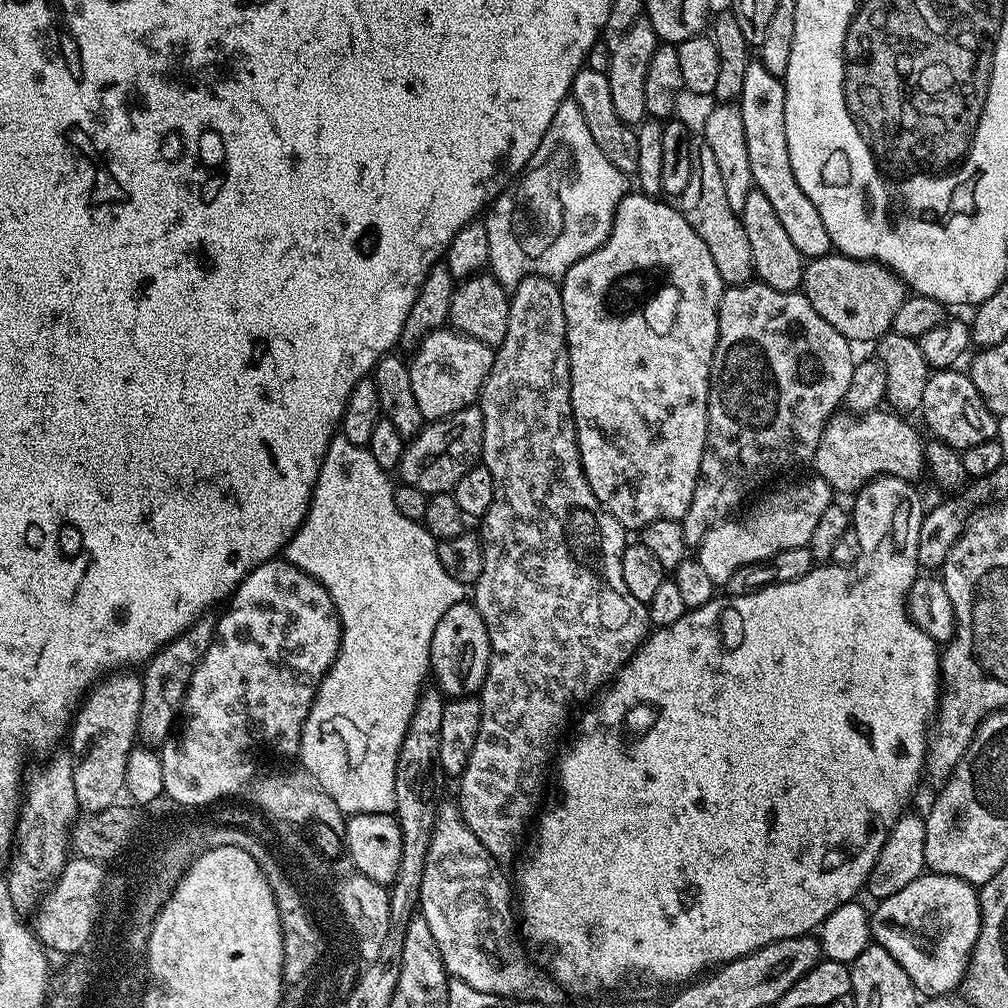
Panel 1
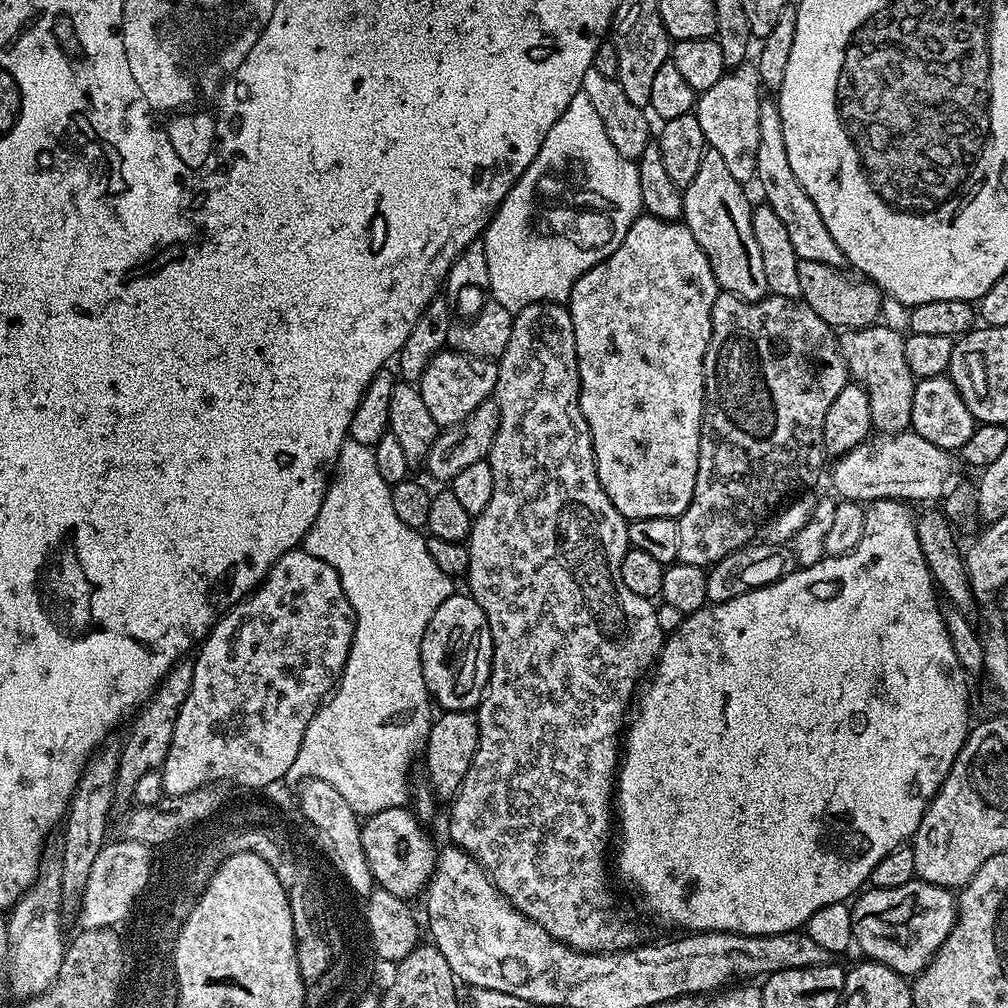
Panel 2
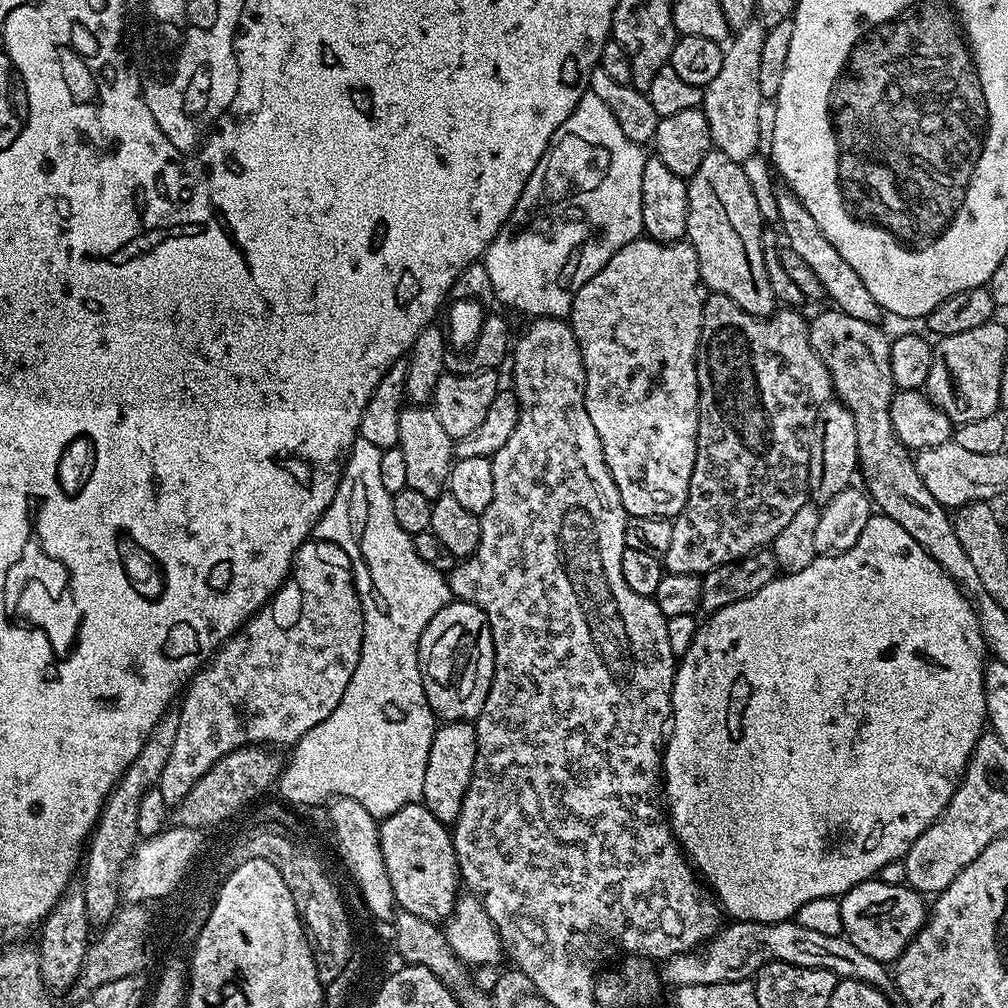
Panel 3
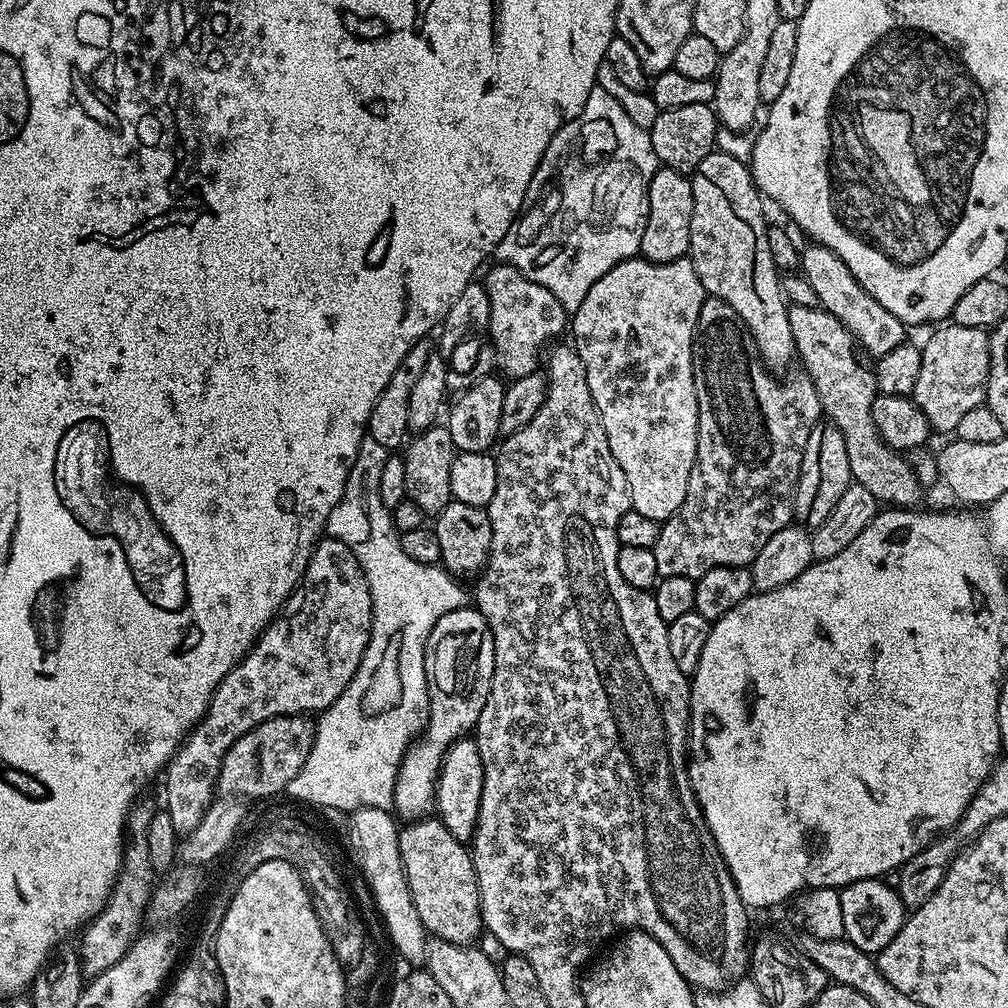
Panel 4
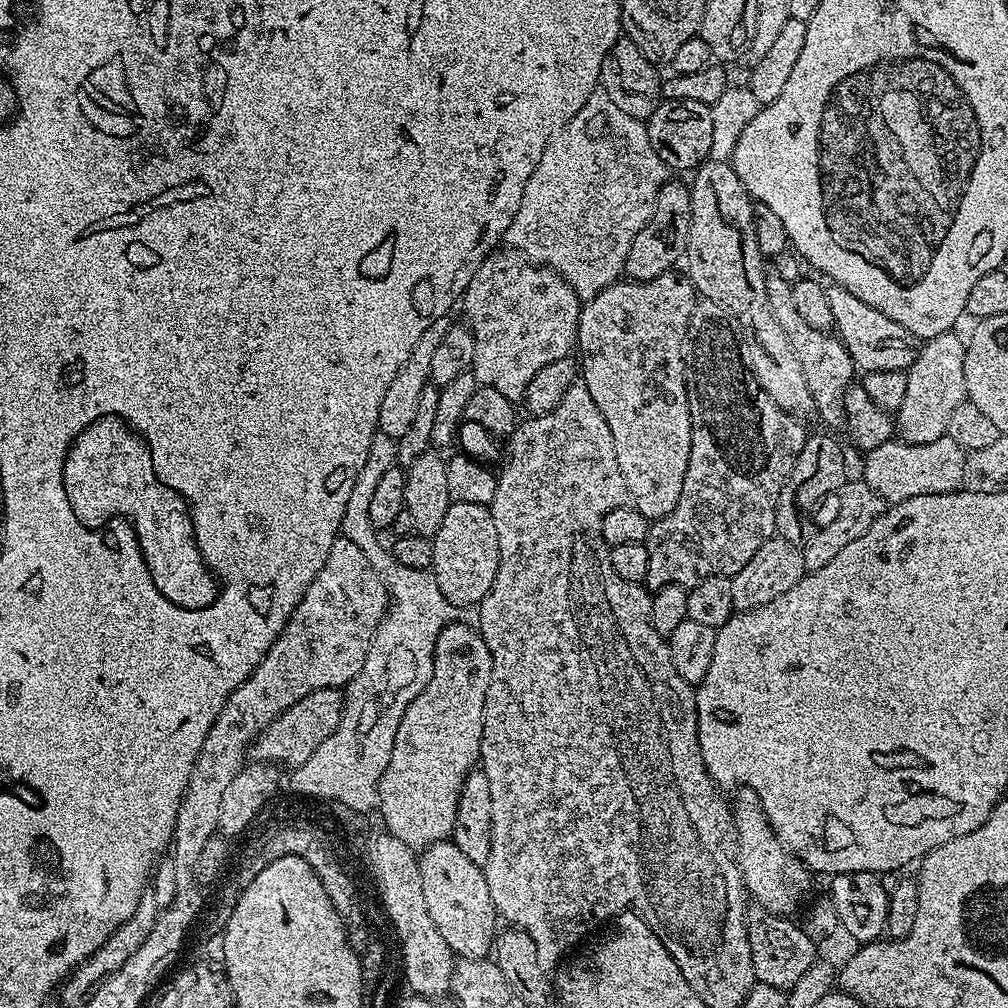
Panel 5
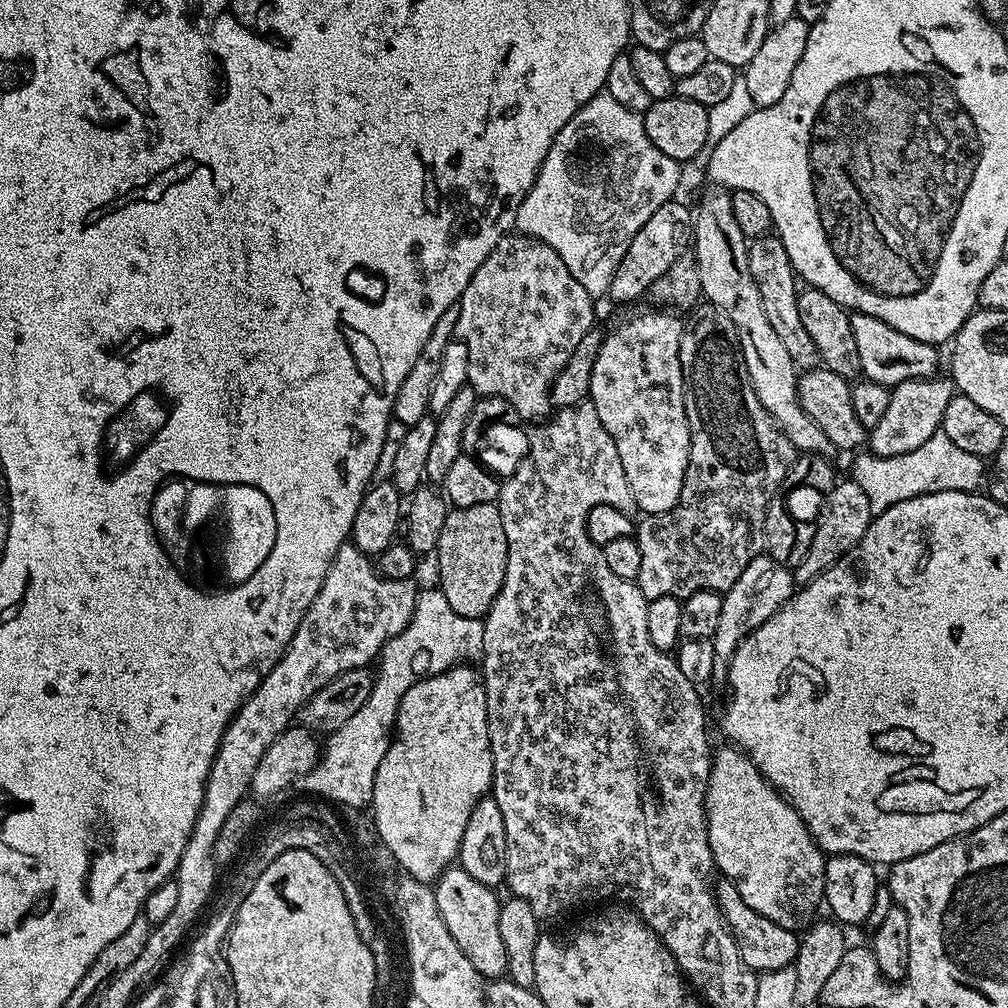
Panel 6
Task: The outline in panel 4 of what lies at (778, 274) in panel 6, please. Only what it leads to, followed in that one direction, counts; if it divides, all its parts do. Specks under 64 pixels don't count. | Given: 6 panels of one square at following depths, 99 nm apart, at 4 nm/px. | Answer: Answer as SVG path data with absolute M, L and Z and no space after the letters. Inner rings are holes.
M788 304L788 317L790 318L790 334L794 334L794 346L796 347L796 356L804 363L803 371L814 382L814 390L820 399L820 411L834 426L838 426L838 430L842 430L842 438L846 438L846 458L850 458L850 470L852 471L853 481L862 486L866 486L866 490L870 490L870 494L874 494L877 502L884 506L891 506L896 510L912 510L917 507L916 504L920 500L920 491L922 485L920 479L916 476L916 469L911 463L908 464L903 455L897 452L895 448L888 445L885 440L878 434L878 430L874 426L874 418L872 417L872 403L874 398L878 395L876 391L876 374L874 371L873 361L870 359L867 352L858 351L858 345L854 337L850 334L850 330L846 330L846 326L842 326L842 322L838 322L838 318L834 318L829 312L823 310L801 310L797 304Z

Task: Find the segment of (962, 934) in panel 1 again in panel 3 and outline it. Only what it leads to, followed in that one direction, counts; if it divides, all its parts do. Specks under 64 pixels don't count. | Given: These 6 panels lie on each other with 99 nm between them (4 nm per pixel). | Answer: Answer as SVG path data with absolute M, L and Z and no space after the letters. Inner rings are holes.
M878 878L863 880L839 897L843 935L863 953L885 965L891 965L919 934L926 919L925 897L907 883L887 885Z

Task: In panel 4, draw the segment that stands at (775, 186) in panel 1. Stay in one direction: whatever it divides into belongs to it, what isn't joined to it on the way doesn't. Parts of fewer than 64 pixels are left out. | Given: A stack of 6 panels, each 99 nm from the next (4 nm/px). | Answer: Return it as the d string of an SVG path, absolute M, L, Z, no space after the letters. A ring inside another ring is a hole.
M815 242L809 243L807 246L809 248L805 247L800 253L799 271L804 280L810 282L810 287L814 289L817 305L834 318L838 318L838 322L842 322L842 326L846 326L846 330L850 330L857 345L867 352L869 357L885 356L890 354L890 350L905 343L905 324L898 318L894 318L894 314L890 314L890 310L886 310L886 306L879 304L860 285L858 278L854 278L854 274L850 274L850 266L846 266L846 262L842 262L842 258L838 258L838 254L834 254L834 250Z

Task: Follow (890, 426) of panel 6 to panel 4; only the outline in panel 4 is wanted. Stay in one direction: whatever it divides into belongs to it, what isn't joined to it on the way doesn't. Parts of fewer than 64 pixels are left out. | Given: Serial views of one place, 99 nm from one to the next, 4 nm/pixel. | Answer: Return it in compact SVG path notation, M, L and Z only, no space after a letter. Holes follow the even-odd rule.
M951 322L936 330L928 341L923 341L920 349L922 370L918 370L918 386L914 386L911 399L930 422L933 433L952 434L966 410L974 410L985 403L984 391L990 370L989 333L983 328L967 328Z

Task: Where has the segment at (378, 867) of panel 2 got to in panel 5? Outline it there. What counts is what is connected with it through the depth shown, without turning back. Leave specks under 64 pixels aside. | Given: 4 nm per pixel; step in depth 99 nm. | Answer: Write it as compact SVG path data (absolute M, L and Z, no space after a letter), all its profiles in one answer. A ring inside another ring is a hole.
M451 840L440 841L423 849L417 864L426 910L453 955L466 960L487 959L494 948L494 926L498 924L498 917L483 869L471 862Z

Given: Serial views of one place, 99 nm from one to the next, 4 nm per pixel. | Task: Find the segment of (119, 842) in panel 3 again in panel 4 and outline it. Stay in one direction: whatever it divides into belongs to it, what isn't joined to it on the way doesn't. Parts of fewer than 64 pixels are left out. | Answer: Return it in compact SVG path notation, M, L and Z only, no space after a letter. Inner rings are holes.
M137 799L128 812L124 861L120 863L120 876L116 879L116 885L113 886L103 910L84 925L82 935L79 937L81 938L80 948L78 947L80 966L84 969L85 977L88 978L110 970L110 966L114 966L114 962L118 962L118 958L122 958L128 947L137 939L141 931L140 923L143 925L146 920L148 899L152 896L158 873L151 866L150 851L147 846L147 834L154 806L144 799Z

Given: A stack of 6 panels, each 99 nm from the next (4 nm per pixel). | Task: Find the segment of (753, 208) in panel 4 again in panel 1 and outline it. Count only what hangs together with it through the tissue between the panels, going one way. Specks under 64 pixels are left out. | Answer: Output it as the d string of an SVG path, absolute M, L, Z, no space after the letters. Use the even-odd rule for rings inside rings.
M703 138L697 139L692 150L690 183L678 197L678 207L683 212L686 222L690 222L690 226L698 234L698 238L706 242L706 250L710 250L710 258L714 258L714 266L718 266L718 274L725 285L747 284L754 276L750 241L746 239L744 223L738 213L730 208L725 189L713 151Z

